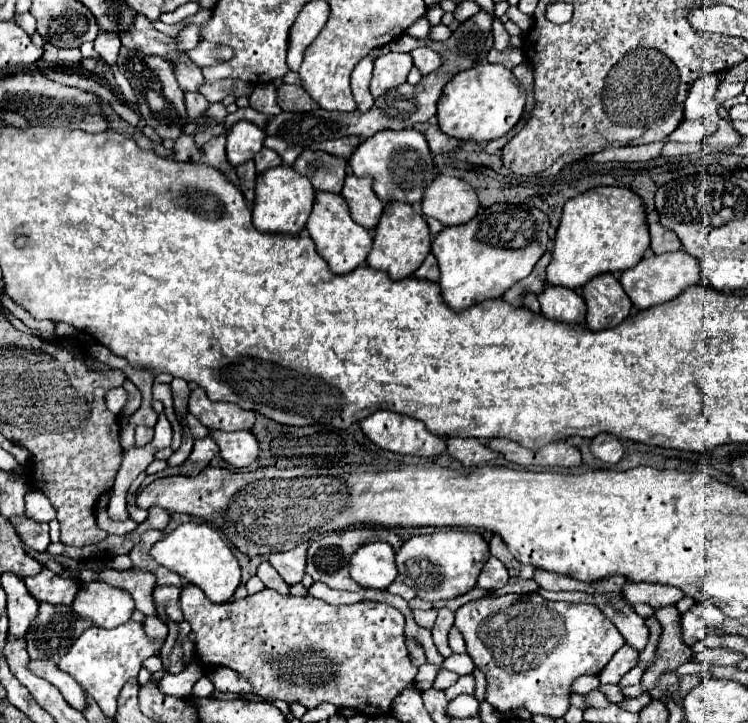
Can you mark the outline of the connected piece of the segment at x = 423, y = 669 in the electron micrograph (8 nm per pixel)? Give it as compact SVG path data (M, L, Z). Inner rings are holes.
M425 663L418 668L418 674L416 676L416 685L418 685L421 691L425 691L432 687L433 681L437 676L437 667Z

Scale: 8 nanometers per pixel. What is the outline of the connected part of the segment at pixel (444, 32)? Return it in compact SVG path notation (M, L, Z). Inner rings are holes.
M441 23L431 27L431 31L429 31L429 39L433 39L433 41L445 41L449 37L451 37L451 29L447 25L441 25Z

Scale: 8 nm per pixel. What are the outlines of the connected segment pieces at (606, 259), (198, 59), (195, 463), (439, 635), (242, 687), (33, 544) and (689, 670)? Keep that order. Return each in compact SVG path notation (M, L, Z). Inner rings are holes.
M597 187L589 189L563 207L563 217L557 227L553 259L547 267L547 285L563 285L569 289L583 287L589 279L599 273L621 273L637 265L649 247L649 227L645 223L645 205L643 199L627 187Z
M199 41L199 43L197 43L197 47L193 47L193 49L189 49L189 51L187 51L187 57L189 57L191 61L195 61L199 67L215 65L215 63L219 63L219 61L211 57L211 49L213 49L213 47L217 47L217 45L207 43L207 41Z
M205 437L205 439L201 439L201 441L195 441L195 447L193 447L193 451L191 451L191 455L187 457L187 461L179 467L179 469L165 469L165 471L161 471L161 473L157 473L159 477L165 477L165 475L175 475L175 473L179 473L179 475L197 475L199 471L203 471L209 463L211 463L211 459L215 457L219 453L219 449L217 449L217 445L215 445L215 441L211 441L211 437Z
M439 609L435 627L433 627L433 641L441 657L447 658L451 655L451 649L447 645L447 633L453 627L453 617L455 613L451 609Z
M217 667L207 677L213 681L215 689L219 689L219 691L233 691L233 693L251 693L253 691L253 685L243 675L239 675L233 669L227 669L227 667Z
M11 517L11 525L15 527L19 539L35 551L45 551L49 545L49 525L37 523L29 517Z
M687 662L676 669L676 673L679 677L696 674L696 673L706 673L712 667L712 664L709 662L706 663L695 663Z

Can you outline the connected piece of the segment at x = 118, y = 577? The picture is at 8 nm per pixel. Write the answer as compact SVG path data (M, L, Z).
M85 563L79 569L79 579L83 583L91 583L91 581L105 581L113 587L121 587L125 591L129 591L135 599L135 605L141 613L145 615L155 615L159 617L155 603L153 603L153 587L155 587L155 577L149 571L143 569L129 569L129 571L117 571L117 569L101 569L95 571L97 563Z

